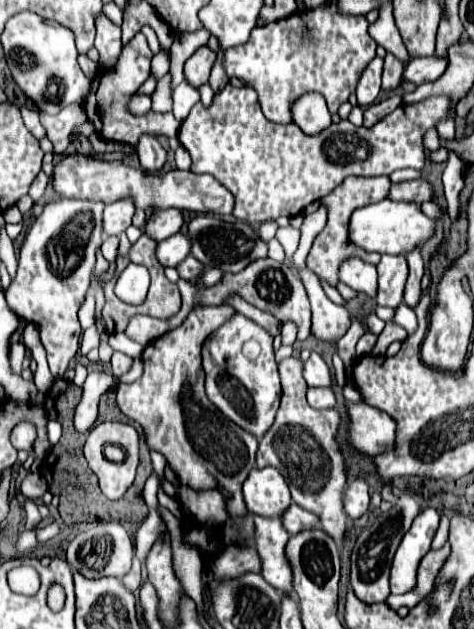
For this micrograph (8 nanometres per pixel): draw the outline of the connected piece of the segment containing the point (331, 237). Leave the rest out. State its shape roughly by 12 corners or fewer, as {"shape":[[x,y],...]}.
{"shape":[[346,178],[330,196],[328,224],[314,238],[308,270],[330,286],[346,256],[381,255],[350,240],[356,208],[380,202],[390,178]]}

